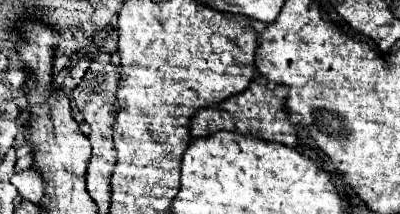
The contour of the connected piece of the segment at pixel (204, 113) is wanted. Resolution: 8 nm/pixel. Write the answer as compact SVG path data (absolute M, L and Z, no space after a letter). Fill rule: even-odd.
M250 84L244 92L230 96L228 100L212 106L212 108L202 108L196 112L190 124L190 134L194 138L206 138L208 134L214 134L218 130L228 130L228 132L240 132L244 136L254 136L266 142L280 142L284 146L296 146L296 130L288 120L286 114L286 96L278 96L274 90L262 86L262 84Z

